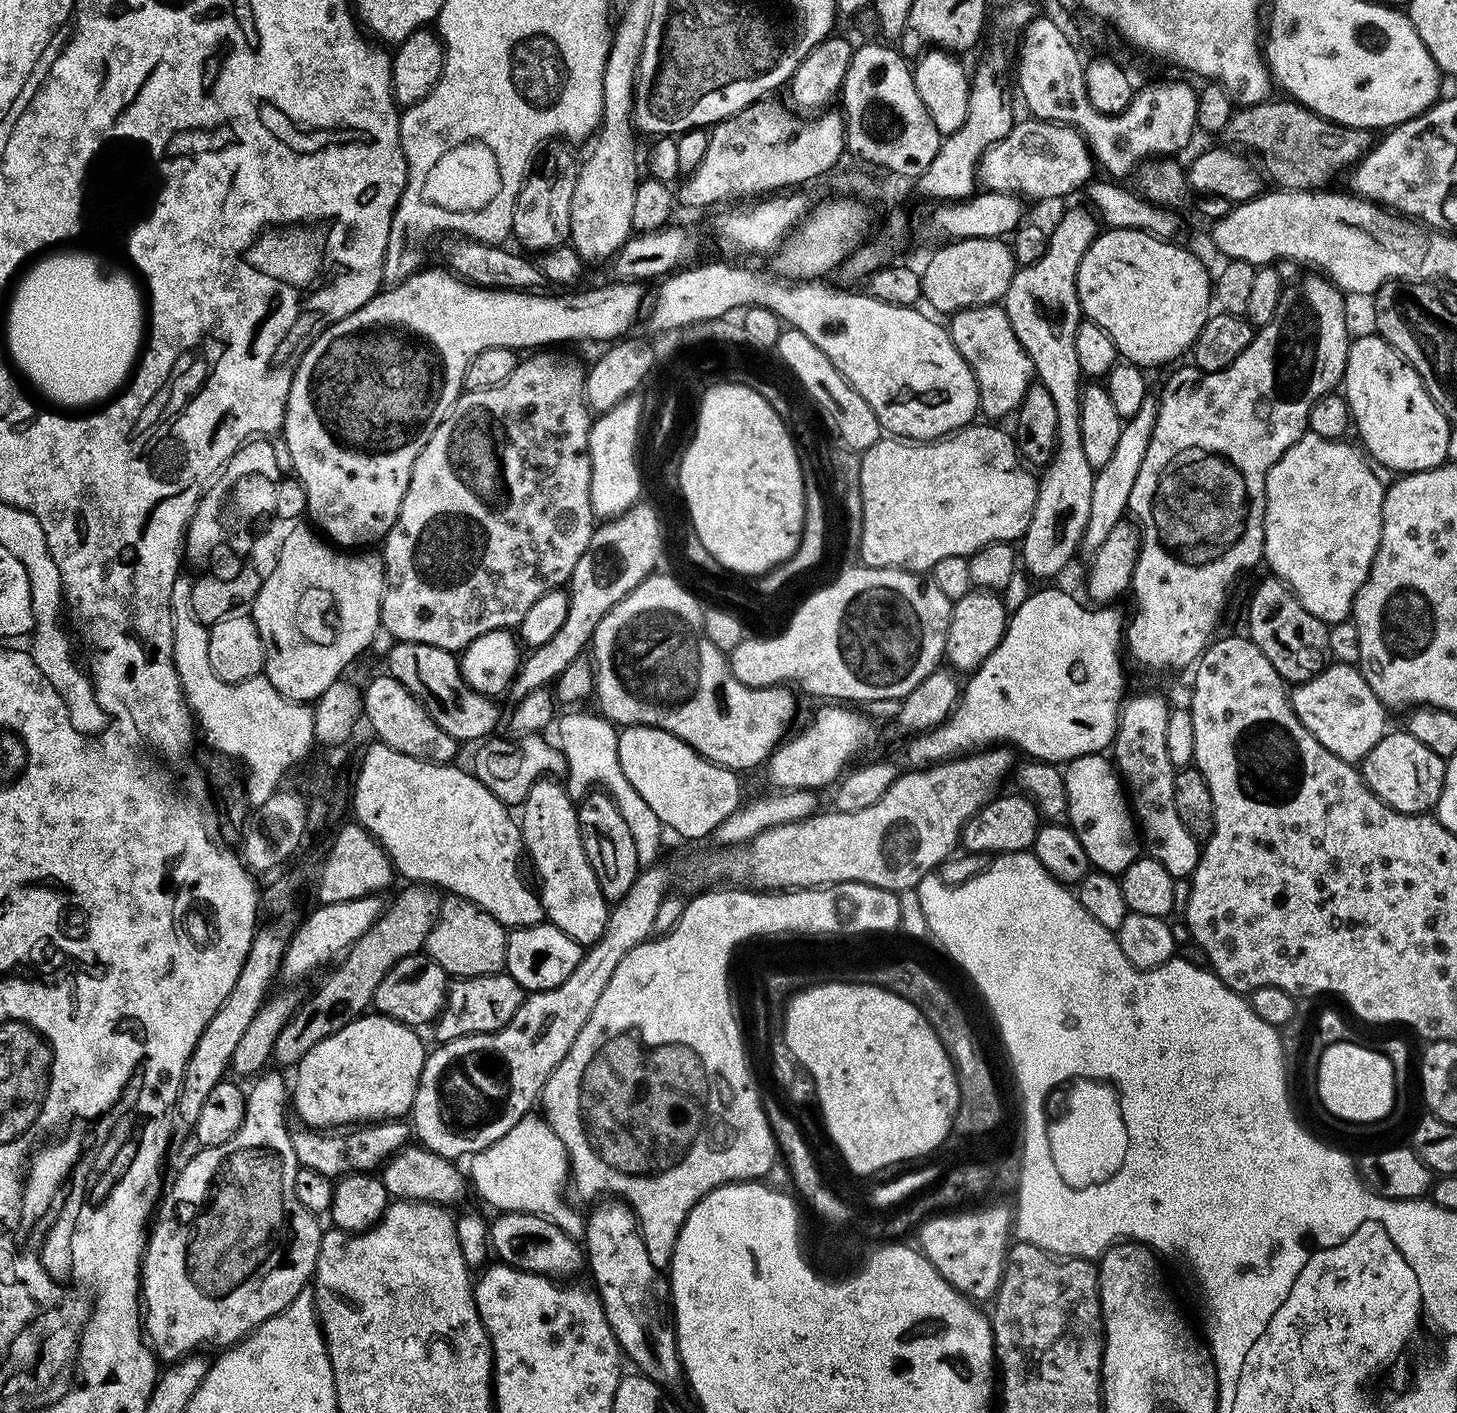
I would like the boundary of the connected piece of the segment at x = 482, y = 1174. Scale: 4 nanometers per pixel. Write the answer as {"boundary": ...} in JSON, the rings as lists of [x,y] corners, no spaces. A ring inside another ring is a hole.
{"boundary":[[[529,1114],[523,1116],[521,1120],[515,1124],[510,1130],[506,1130],[506,1134],[502,1134],[502,1138],[498,1138],[498,1142],[494,1142],[490,1146],[486,1146],[481,1152],[474,1152],[470,1157],[470,1163],[472,1163],[472,1176],[470,1172],[470,1184],[476,1187],[476,1192],[489,1204],[490,1207],[496,1208],[492,1210],[499,1210],[500,1212],[529,1212],[535,1216],[547,1216],[552,1219],[553,1222],[558,1225],[563,1232],[571,1233],[572,1223],[576,1220],[576,1212],[567,1204],[566,1201],[560,1197],[560,1191],[566,1188],[566,1185],[570,1180],[570,1169],[568,1167],[568,1151],[566,1146],[562,1146],[562,1138],[558,1138],[558,1134],[554,1134],[554,1130],[549,1126],[547,1119],[540,1114]]]}

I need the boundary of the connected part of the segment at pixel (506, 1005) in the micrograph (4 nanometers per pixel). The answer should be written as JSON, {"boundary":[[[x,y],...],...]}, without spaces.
{"boundary":[[[507,971],[486,974],[478,978],[456,978],[449,983],[448,997],[438,1019],[435,1021],[436,1040],[445,1044],[454,1038],[490,1034],[502,1030],[518,1014],[525,990]]]}

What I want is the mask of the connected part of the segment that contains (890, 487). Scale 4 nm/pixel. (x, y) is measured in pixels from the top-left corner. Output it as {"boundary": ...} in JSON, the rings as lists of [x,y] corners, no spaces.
{"boundary":[[[973,422],[939,440],[913,442],[881,438],[874,446],[863,449],[860,456],[862,522],[858,531],[858,560],[863,567],[901,568],[924,574],[947,556],[970,557],[985,544],[1016,542],[1023,537],[1036,505],[1037,477],[1032,477],[1022,463],[1011,431],[1003,432],[992,422],[980,423]]]}

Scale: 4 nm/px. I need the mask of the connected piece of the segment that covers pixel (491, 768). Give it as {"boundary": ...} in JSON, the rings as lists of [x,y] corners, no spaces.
{"boundary":[[[500,734],[485,739],[476,752],[474,774],[493,792],[494,795],[509,806],[523,805],[524,799],[538,781],[548,778],[560,778],[568,771],[564,755],[555,743],[547,744],[540,734],[531,736],[512,736],[503,740]]]}

